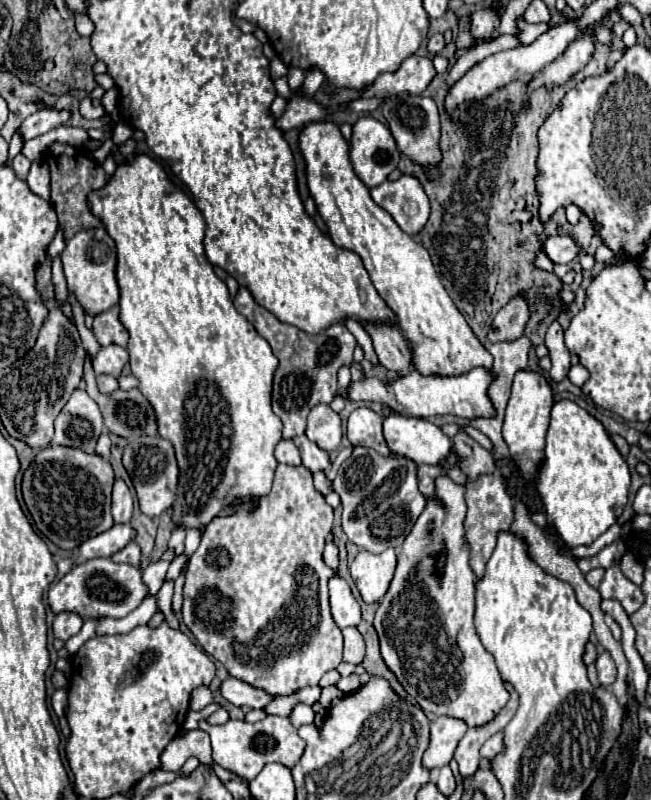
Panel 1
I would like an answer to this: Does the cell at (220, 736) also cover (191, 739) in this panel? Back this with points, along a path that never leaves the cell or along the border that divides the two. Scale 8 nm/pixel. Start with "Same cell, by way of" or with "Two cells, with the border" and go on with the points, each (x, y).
Two cells, with the border (199, 727), (201, 730), (204, 730), (204, 733), (208, 733), (208, 737), (210, 737), (210, 749), (212, 749), (213, 760), (219, 766), (234, 774)

